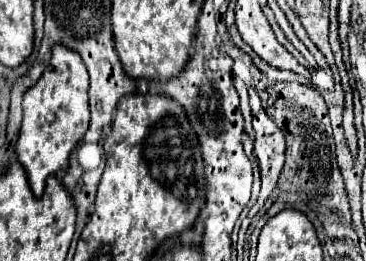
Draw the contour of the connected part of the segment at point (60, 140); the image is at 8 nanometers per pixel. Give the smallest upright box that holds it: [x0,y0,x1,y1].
[16,48,90,198]

